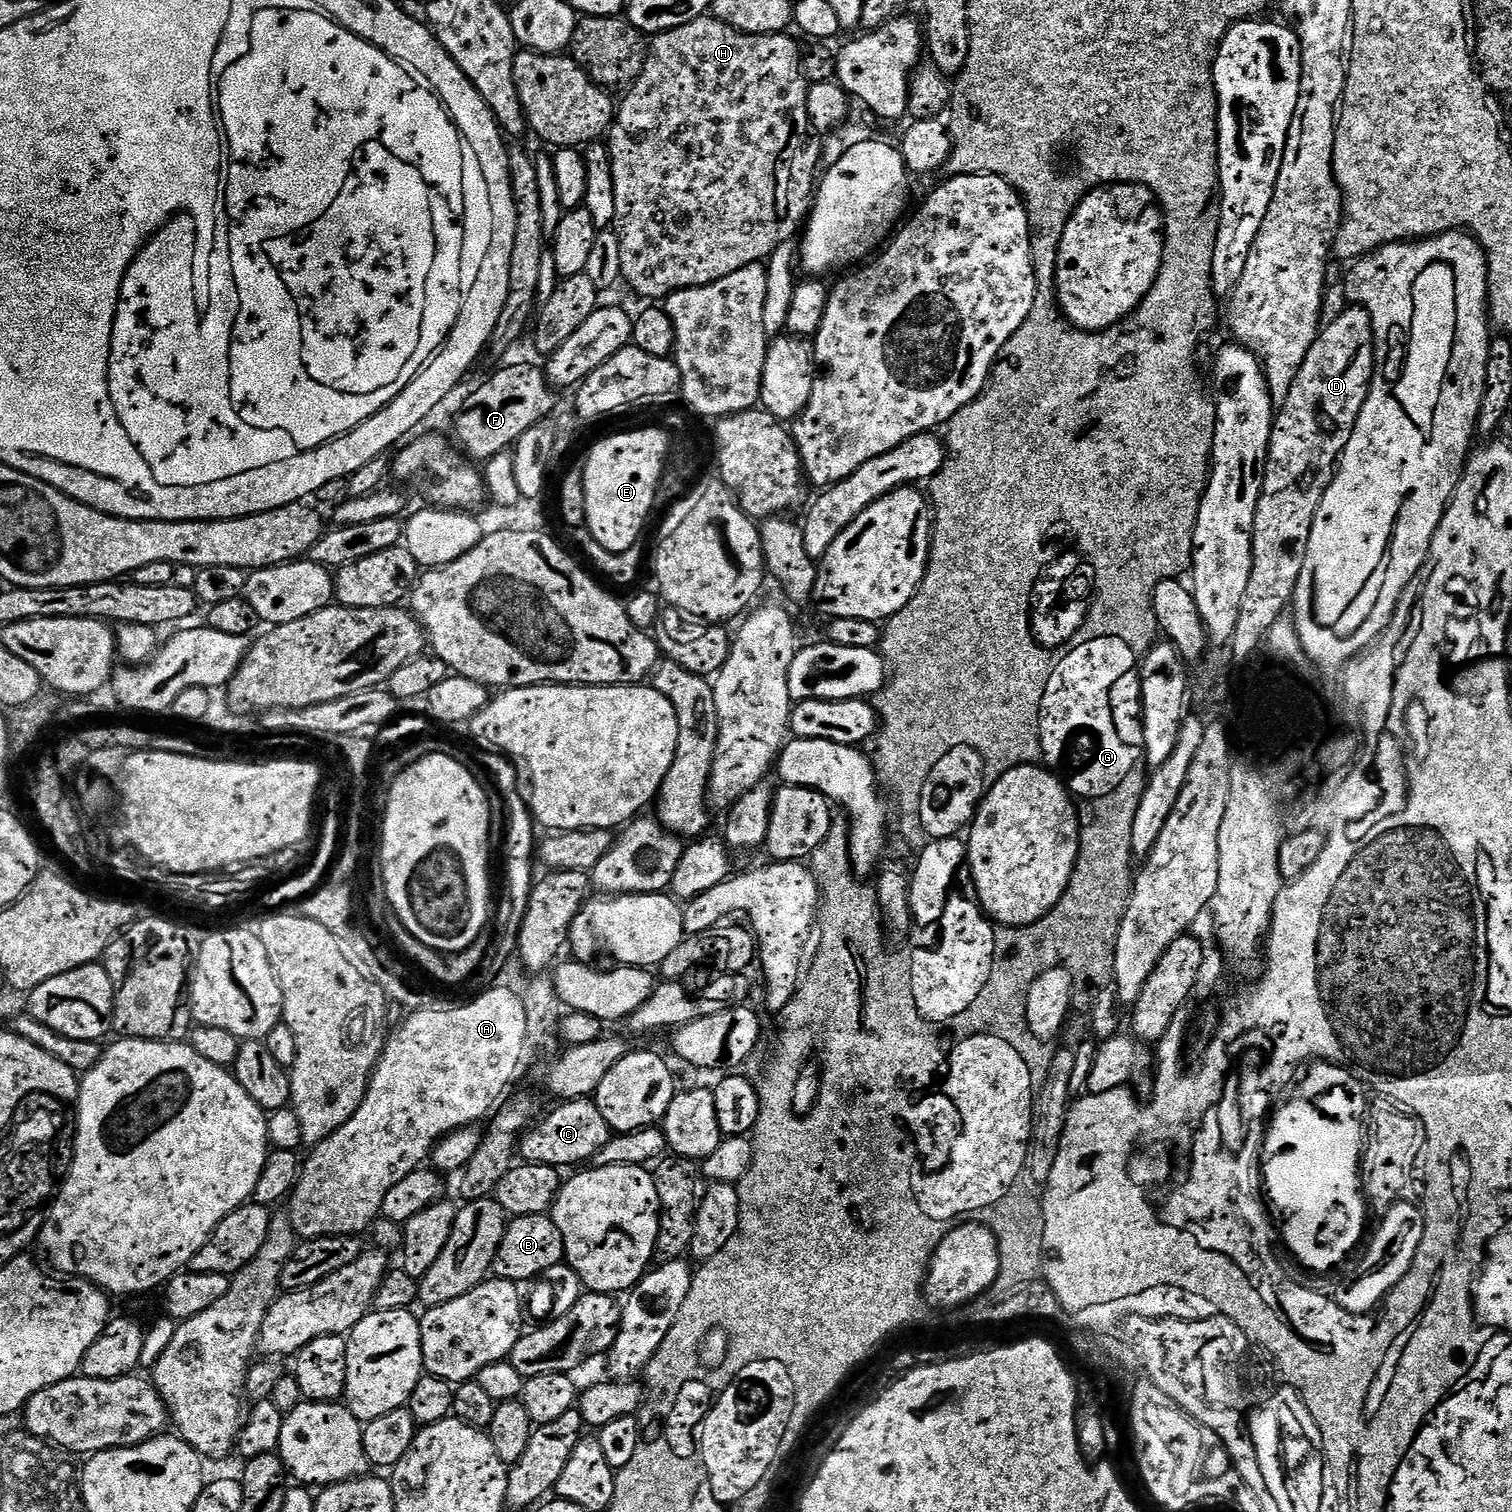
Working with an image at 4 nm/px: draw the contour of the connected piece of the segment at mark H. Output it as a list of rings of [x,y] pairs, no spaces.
[[[711,14],[700,16],[694,22],[686,22],[686,26],[657,32],[651,37],[642,74],[623,93],[624,101],[621,104],[619,101],[606,136],[617,211],[614,231],[622,246],[622,280],[638,295],[645,296],[648,299],[645,301],[660,302],[678,290],[706,286],[710,282],[718,282],[718,278],[726,278],[726,274],[734,274],[734,270],[742,270],[742,266],[767,261],[772,252],[791,241],[805,223],[818,184],[816,167],[822,164],[822,140],[808,117],[810,81],[804,76],[800,65],[802,48],[790,37],[788,34],[751,36],[726,26]]]

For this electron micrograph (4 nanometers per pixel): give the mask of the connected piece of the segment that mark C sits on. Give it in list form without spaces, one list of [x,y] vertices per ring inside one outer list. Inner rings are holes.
[[[595,1099],[566,1100],[555,1106],[557,1108],[544,1121],[541,1119],[524,1133],[518,1145],[519,1159],[530,1164],[549,1164],[557,1170],[565,1170],[571,1164],[587,1165],[592,1156],[598,1154],[598,1150],[602,1150],[602,1146],[612,1139],[613,1129],[599,1113]]]

